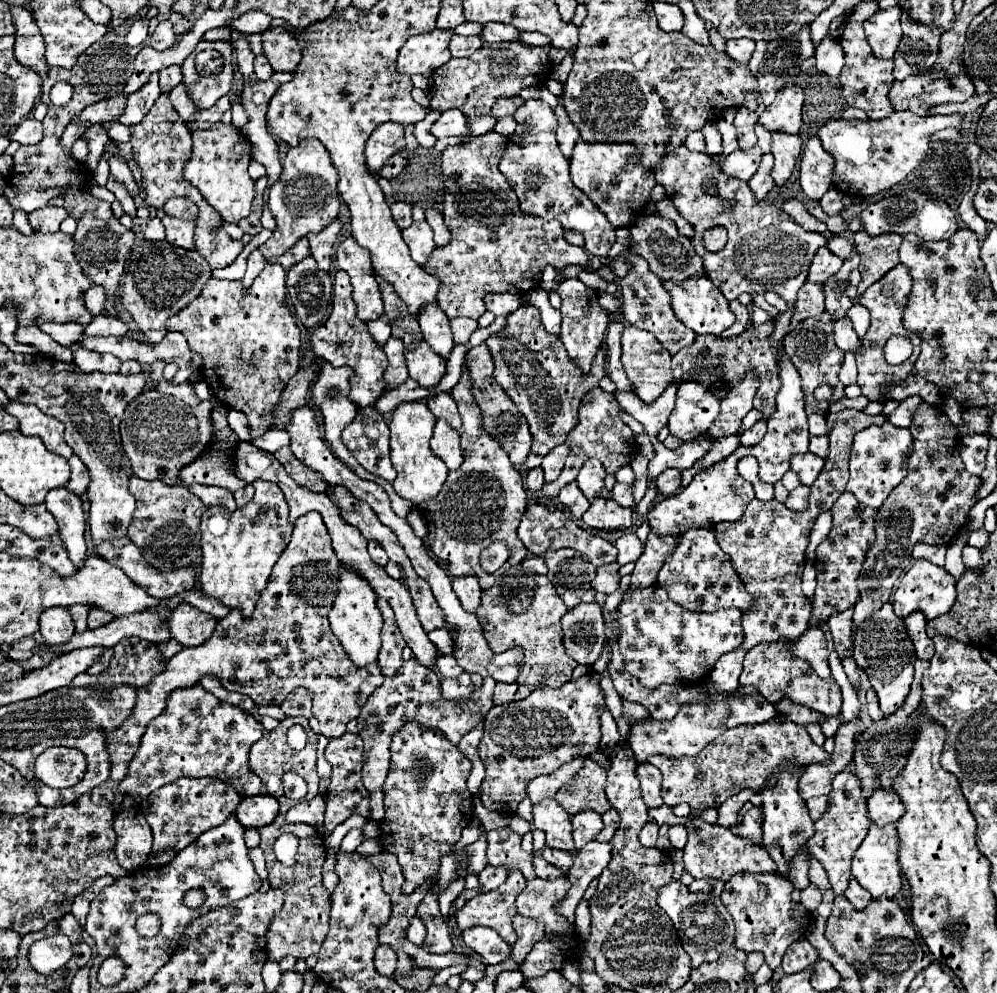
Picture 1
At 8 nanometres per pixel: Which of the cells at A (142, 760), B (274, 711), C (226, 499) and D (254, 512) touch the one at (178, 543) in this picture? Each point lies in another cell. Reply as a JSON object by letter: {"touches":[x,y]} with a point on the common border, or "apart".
{"A":"apart","B":"apart","C":{"touches":[197,497]},"D":{"touches":[200,538]}}

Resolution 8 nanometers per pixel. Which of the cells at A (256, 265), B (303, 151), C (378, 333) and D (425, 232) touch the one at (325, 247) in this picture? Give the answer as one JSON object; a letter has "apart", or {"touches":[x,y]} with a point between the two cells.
{"A":"apart","B":{"touches":[322,228]},"C":"apart","D":"apart"}

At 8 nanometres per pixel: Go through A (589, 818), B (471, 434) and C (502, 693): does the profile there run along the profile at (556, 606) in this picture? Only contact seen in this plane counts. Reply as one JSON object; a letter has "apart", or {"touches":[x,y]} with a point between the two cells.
{"A":"apart","B":{"touches":[505,571]},"C":{"touches":[524,684]}}

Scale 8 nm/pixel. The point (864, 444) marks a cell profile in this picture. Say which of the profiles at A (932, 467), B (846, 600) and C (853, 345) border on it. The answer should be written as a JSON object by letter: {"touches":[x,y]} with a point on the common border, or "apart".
{"A":{"touches":[906,470]},"B":{"touches":[859,501]},"C":"apart"}

